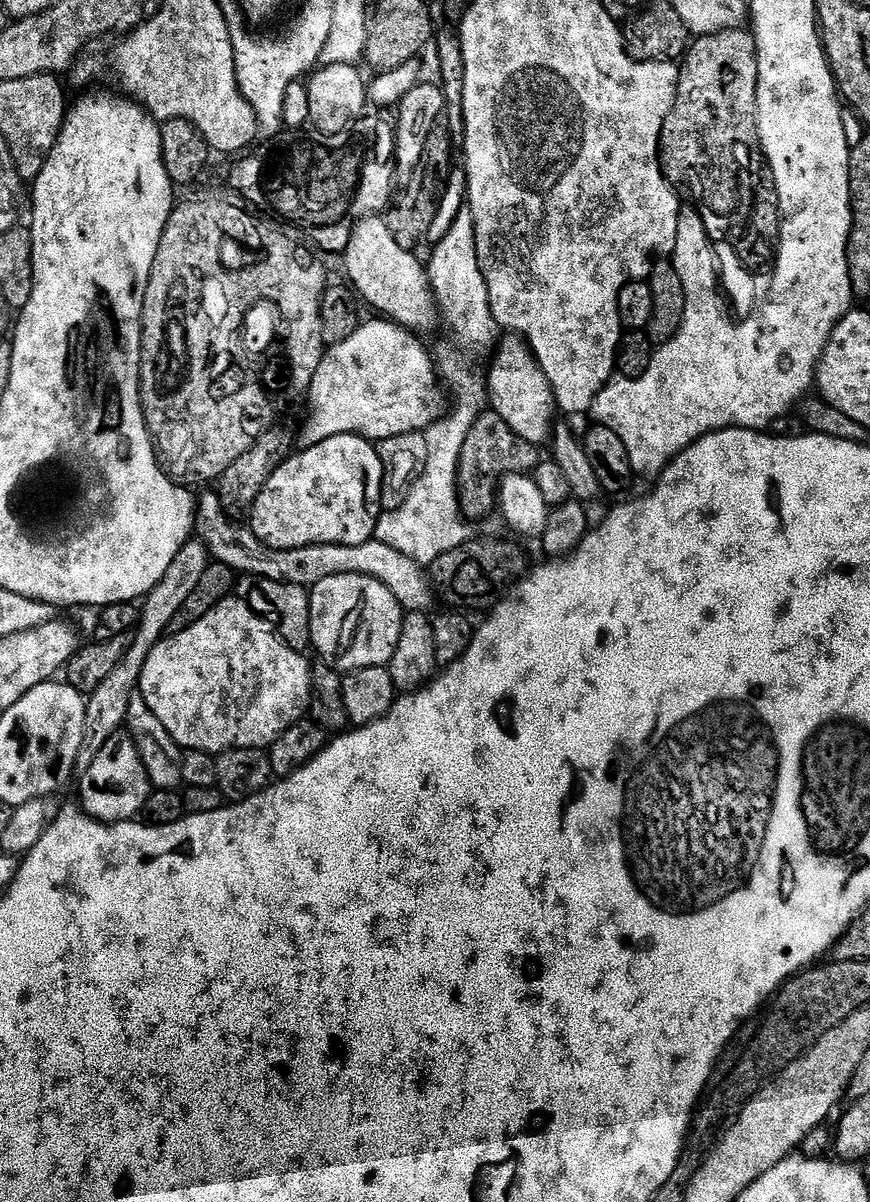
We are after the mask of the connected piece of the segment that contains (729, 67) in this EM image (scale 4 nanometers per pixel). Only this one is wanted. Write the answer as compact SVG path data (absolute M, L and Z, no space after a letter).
M744 28L734 29L728 32L714 33L712 36L701 36L683 53L682 63L680 67L680 81L678 82L677 101L672 107L672 115L668 118L668 127L664 129L664 148L668 148L668 172L670 170L690 170L684 168L684 160L688 160L688 164L696 164L696 160L700 156L716 156L716 152L720 152L718 156L722 156L722 152L734 152L736 146L754 146L753 141L753 104L755 103L755 75L756 63L756 38L751 31Z

